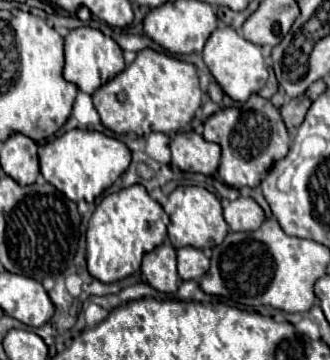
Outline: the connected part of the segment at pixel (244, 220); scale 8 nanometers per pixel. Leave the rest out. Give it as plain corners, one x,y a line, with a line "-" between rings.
236,198
234,202
228,202
228,206
224,208
224,218
228,226
236,232
258,230
266,220
264,210
252,198

